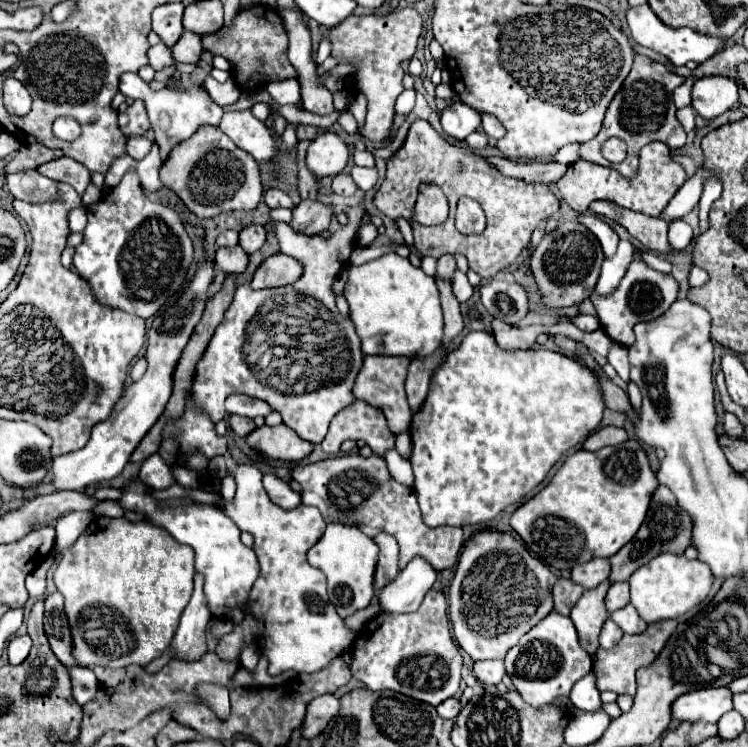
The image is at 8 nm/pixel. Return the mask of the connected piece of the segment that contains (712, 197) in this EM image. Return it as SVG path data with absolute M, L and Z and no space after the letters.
M716 181L704 183L704 191L702 191L702 197L700 197L700 203L698 203L700 233L704 233L708 229L708 211L710 211L710 205L720 197L720 193L722 193L722 183L716 183Z

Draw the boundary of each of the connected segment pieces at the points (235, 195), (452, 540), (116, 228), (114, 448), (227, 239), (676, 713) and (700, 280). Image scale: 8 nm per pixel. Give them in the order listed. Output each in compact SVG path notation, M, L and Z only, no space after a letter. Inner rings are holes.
M200 127L190 139L180 141L160 167L160 181L164 183L164 187L172 189L198 219L212 219L228 211L250 211L262 197L258 163L252 155L238 149L218 127Z
M362 455L332 457L318 463L296 467L292 471L292 479L296 479L302 485L302 503L320 509L320 513L328 523L338 521L338 523L360 525L360 529L368 537L376 537L378 533L392 535L400 545L400 569L404 569L406 563L412 561L416 555L426 559L438 571L454 567L458 563L458 553L464 543L462 529L448 525L432 529L424 525L414 489L394 481L382 457L376 455L368 459L364 459ZM334 489L338 491L342 489L342 495L336 493ZM346 491L354 491L352 503L348 497L350 493Z
M134 171L126 173L120 185L116 185L106 197L102 197L96 205L88 209L88 225L82 235L84 239L74 253L74 267L80 277L90 283L100 303L118 307L128 313L136 313L142 319L154 317L166 305L166 301L184 287L188 279L188 269L194 263L192 239L186 233L180 215L162 203L150 201L138 185L138 177Z
M204 263L190 285L180 293L180 299L176 301L174 307L168 307L162 315L156 315L150 331L148 331L148 349L146 349L146 359L148 359L148 369L144 377L136 383L132 383L122 399L116 403L110 419L98 423L92 427L90 441L86 443L84 449L78 449L74 453L66 453L60 457L54 457L52 461L52 485L56 491L66 491L66 489L86 489L90 485L110 481L122 473L126 467L132 451L138 447L142 437L150 431L150 427L156 423L156 419L162 415L170 395L172 395L172 373L176 367L176 361L180 359L180 353L184 345L188 343L196 323L202 317L202 311L208 301L208 285L212 283L214 269L212 263Z
M224 231L218 235L216 239L218 247L234 247L238 245L238 231Z
M728 687L690 691L672 703L672 719L676 721L718 723L718 719L728 711L732 711L732 693Z
M694 265L694 267L690 269L688 281L690 281L690 287L702 287L704 283L708 283L708 271L704 271L702 267Z

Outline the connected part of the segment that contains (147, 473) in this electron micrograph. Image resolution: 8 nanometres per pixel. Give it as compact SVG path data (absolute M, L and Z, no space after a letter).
M154 453L152 457L148 457L140 469L140 475L138 475L146 485L154 487L154 489L168 489L170 485L176 483L174 475L172 475L172 469L164 463L164 459Z

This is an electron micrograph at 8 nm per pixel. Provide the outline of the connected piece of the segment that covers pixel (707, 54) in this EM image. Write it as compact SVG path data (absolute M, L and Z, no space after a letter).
M638 5L638 7L630 7L626 11L626 21L628 21L628 27L630 27L630 33L632 33L632 39L642 45L642 47L648 47L656 53L662 53L666 55L672 65L680 67L680 65L686 65L688 61L696 61L696 63L702 63L706 59L710 59L716 51L720 51L724 47L724 39L716 39L716 37L706 37L706 35L700 35L688 27L678 27L676 31L672 27L668 27L666 23L662 23L658 19L658 15L650 9L650 5Z

